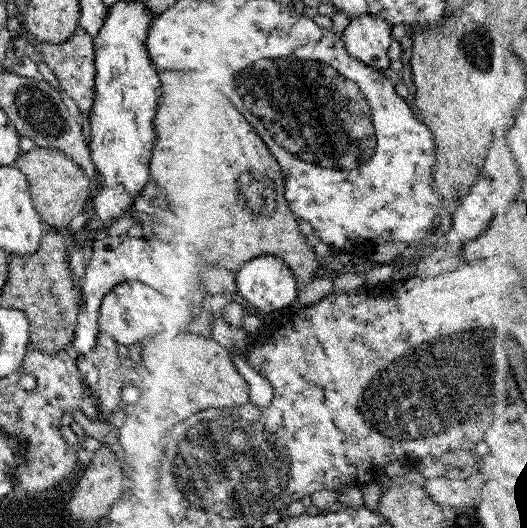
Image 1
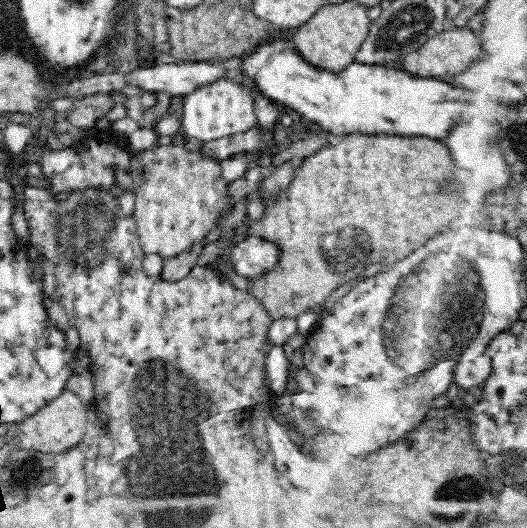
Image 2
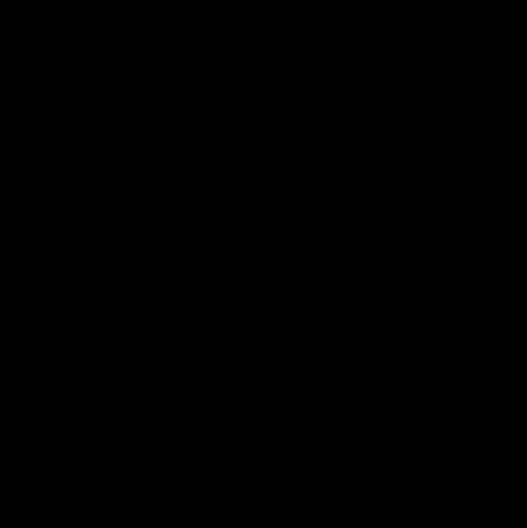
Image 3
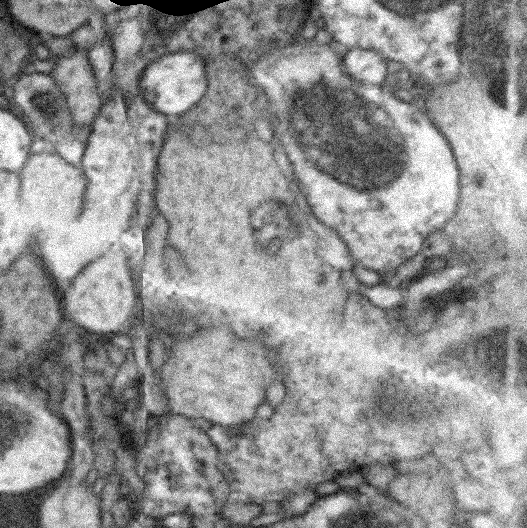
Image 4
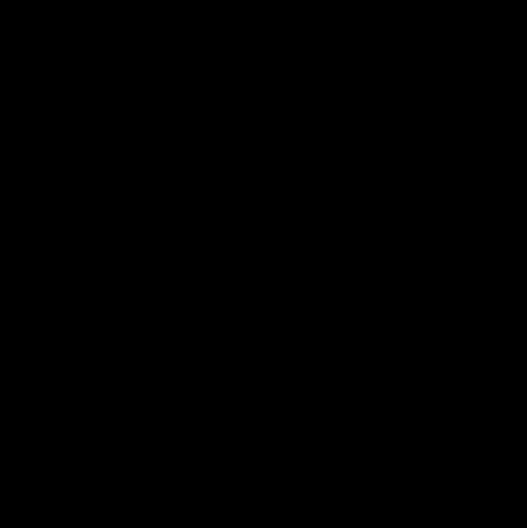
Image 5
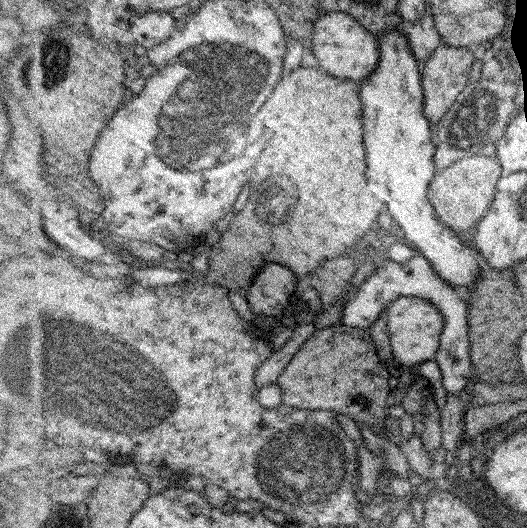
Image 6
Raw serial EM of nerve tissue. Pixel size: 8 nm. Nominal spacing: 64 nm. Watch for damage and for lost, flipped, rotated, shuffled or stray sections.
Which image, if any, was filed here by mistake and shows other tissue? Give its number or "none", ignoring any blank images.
none

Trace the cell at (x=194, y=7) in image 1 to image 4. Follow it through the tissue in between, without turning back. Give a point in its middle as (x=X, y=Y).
(x=175, y=82)

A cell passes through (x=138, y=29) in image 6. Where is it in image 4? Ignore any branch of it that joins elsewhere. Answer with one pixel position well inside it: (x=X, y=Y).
(x=360, y=66)

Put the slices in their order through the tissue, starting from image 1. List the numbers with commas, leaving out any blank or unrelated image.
1, 6, 2, 4

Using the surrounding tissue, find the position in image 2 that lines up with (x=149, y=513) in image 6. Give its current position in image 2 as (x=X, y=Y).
(x=42, y=388)

